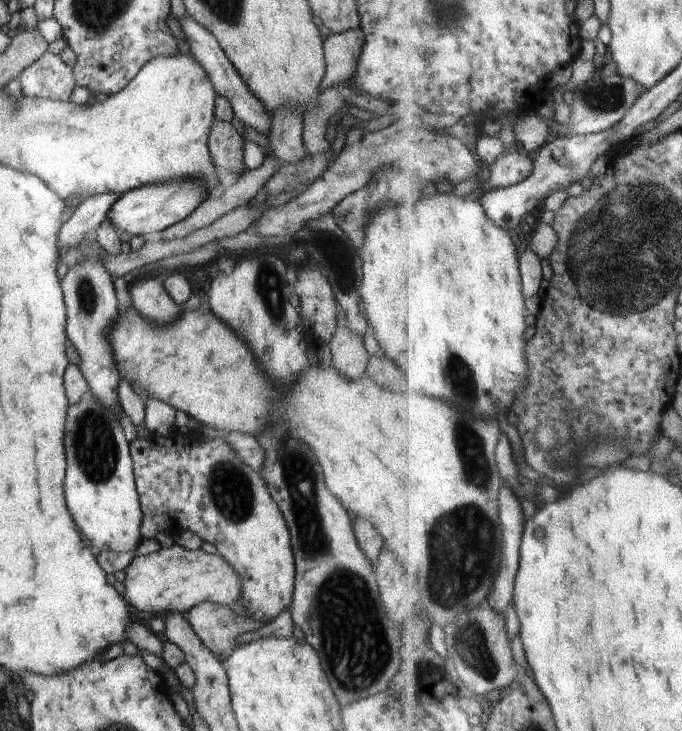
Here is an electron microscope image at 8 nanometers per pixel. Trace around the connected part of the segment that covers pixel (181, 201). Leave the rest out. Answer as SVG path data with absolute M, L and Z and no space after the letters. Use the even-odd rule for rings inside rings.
M178 180L178 182L164 182L154 186L142 186L138 190L126 192L114 203L106 216L116 232L127 232L131 236L144 236L158 232L184 220L199 204L206 199L206 190L194 180Z

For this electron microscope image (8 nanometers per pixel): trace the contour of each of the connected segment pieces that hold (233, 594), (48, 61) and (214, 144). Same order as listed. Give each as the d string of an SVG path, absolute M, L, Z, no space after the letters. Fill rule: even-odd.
M180 545L161 547L145 556L136 556L124 569L125 592L129 606L155 617L165 617L170 612L186 615L191 608L210 602L231 607L240 599L242 586L238 574L222 556L206 553L203 549L188 550Z
M48 51L20 73L18 82L25 96L64 102L77 85L72 67L64 63L60 55Z
M214 119L208 136L208 148L215 168L238 174L240 178L246 172L244 164L244 142L241 134L231 123Z

